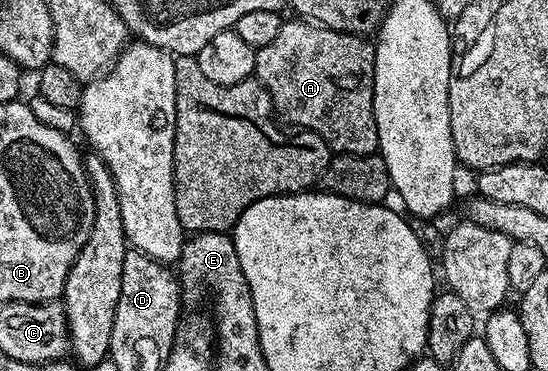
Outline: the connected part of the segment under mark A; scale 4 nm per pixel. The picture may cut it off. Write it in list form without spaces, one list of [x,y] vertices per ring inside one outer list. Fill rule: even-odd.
[[[301,17],[283,22],[280,33],[269,45],[254,53],[254,75],[270,95],[273,114],[295,128],[315,131],[330,146],[331,152],[343,155],[373,155],[378,151],[378,133],[374,116],[374,43],[361,35],[334,31]]]

